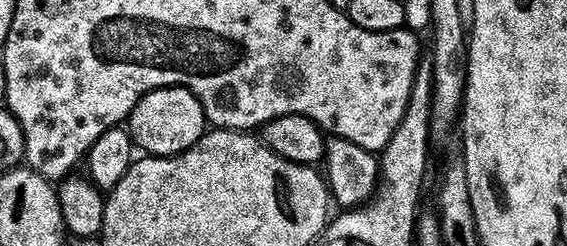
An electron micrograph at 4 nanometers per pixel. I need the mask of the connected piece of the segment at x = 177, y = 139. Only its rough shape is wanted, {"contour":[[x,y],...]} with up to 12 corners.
{"contour":[[160,88],[127,121],[149,156],[181,156],[205,137],[186,88]]}

